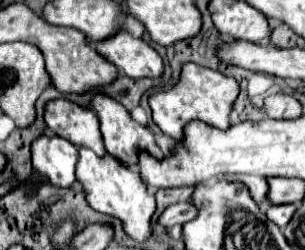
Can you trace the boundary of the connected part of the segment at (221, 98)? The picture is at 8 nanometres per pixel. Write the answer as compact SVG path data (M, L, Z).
M186 62L182 66L180 72L180 80L178 84L174 84L168 90L160 90L150 94L148 104L152 108L152 120L156 122L156 126L170 136L172 140L180 140L182 138L182 128L188 120L204 120L216 128L228 128L230 120L228 114L232 110L232 102L238 96L238 82L230 76L224 76L212 68L200 66L196 62Z

